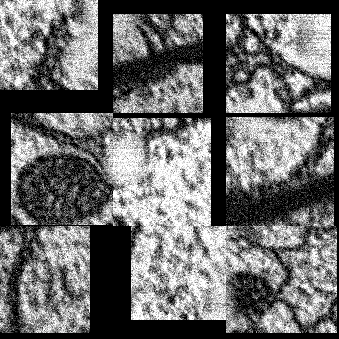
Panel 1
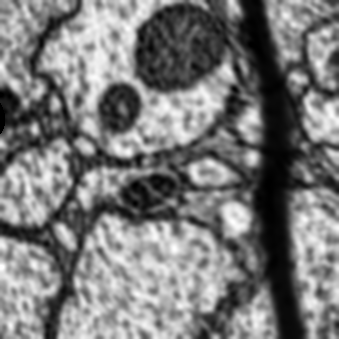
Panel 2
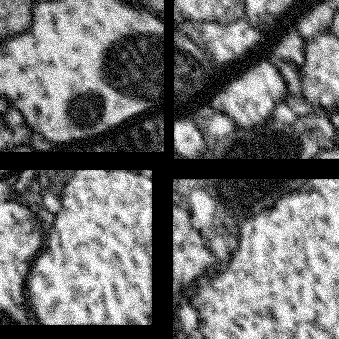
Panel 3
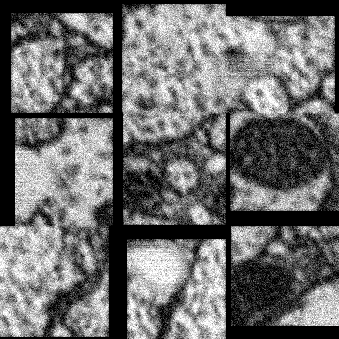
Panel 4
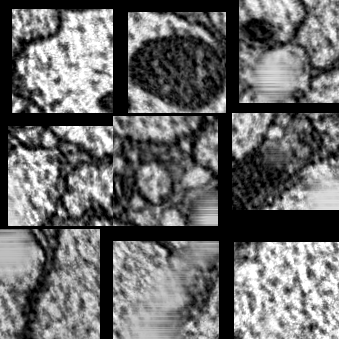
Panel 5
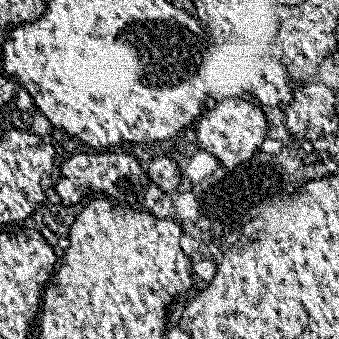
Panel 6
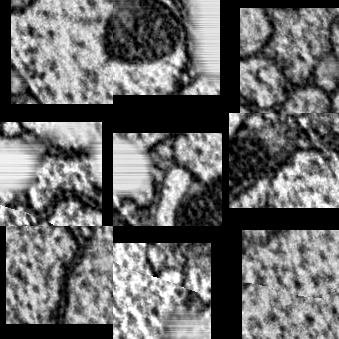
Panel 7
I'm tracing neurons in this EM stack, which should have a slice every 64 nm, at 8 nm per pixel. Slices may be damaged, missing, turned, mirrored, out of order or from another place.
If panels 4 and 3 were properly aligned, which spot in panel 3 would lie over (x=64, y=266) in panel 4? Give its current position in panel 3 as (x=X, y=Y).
(x=190, y=248)

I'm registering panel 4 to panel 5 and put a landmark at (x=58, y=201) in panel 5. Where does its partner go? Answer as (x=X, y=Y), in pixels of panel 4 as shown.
(x=63, y=91)

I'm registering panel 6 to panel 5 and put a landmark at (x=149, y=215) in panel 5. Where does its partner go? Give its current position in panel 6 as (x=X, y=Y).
(x=168, y=206)

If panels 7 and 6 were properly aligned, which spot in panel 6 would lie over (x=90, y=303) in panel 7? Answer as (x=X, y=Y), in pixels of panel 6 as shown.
(x=67, y=314)

